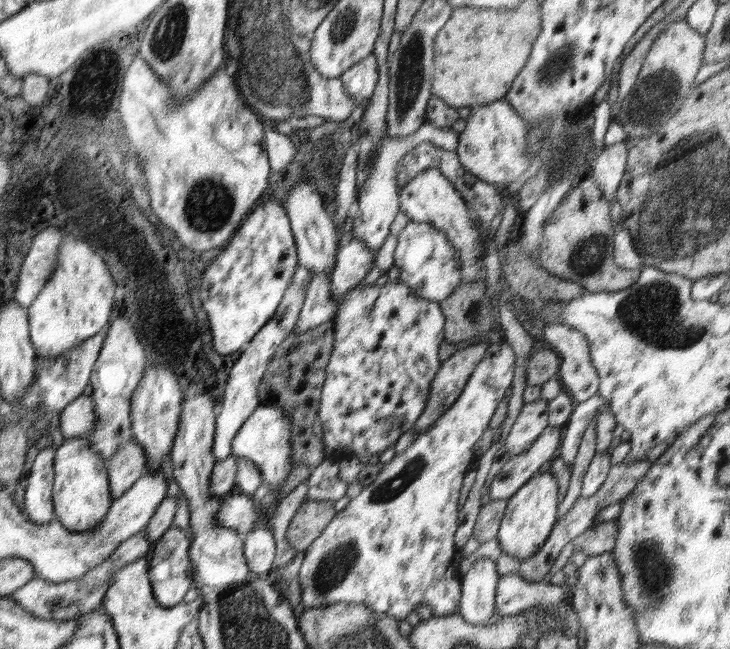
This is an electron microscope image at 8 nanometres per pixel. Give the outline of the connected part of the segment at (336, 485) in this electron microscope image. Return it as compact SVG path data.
M325 458L315 466L306 482L308 484L307 500L336 502L345 497L349 485L342 482L338 474L338 462L331 458Z

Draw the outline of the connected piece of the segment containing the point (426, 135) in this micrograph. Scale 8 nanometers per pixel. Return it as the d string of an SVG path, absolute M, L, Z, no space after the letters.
M425 120L416 133L410 137L392 137L388 135L388 130L382 133L382 139L378 143L377 150L373 154L371 160L371 172L369 178L365 180L363 187L358 191L357 201L358 210L352 219L352 235L351 238L361 240L368 248L375 254L380 250L386 237L390 234L390 224L394 222L394 217L399 211L399 192L400 188L396 184L397 170L399 164L403 159L404 154L410 149L415 149L423 143L432 143L446 150L457 150L458 147L458 134L451 129L442 129L440 126L431 124L429 120Z

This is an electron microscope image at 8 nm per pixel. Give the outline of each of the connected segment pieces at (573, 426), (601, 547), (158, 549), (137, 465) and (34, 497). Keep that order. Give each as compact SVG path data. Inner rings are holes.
M596 394L584 402L575 404L574 410L566 424L566 434L562 440L560 457L567 462L567 467L571 470L571 464L578 452L583 434L592 419L597 416L600 406L604 404L604 399Z
M616 520L598 524L597 527L588 527L586 531L574 539L572 544L568 544L568 546L562 550L562 554L558 556L556 566L549 570L550 574L556 574L556 572L566 564L566 558L574 552L583 552L588 555L588 557L612 552L618 536L617 528L618 523L616 523Z
M170 527L152 548L152 558L148 567L150 582L155 599L162 607L171 607L183 602L186 592L193 584L193 570L190 566L191 542L187 533L179 527Z
M131 438L120 450L105 462L110 482L110 495L116 500L134 485L147 468L147 454L135 438Z
M54 444L52 447L38 453L25 476L28 487L24 492L24 505L21 509L36 525L53 520L53 464L57 447Z

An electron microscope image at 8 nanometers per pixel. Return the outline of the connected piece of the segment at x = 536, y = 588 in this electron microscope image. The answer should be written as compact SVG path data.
M521 576L500 577L495 594L495 611L502 617L514 616L538 607L552 607L572 600L570 587L530 582Z

